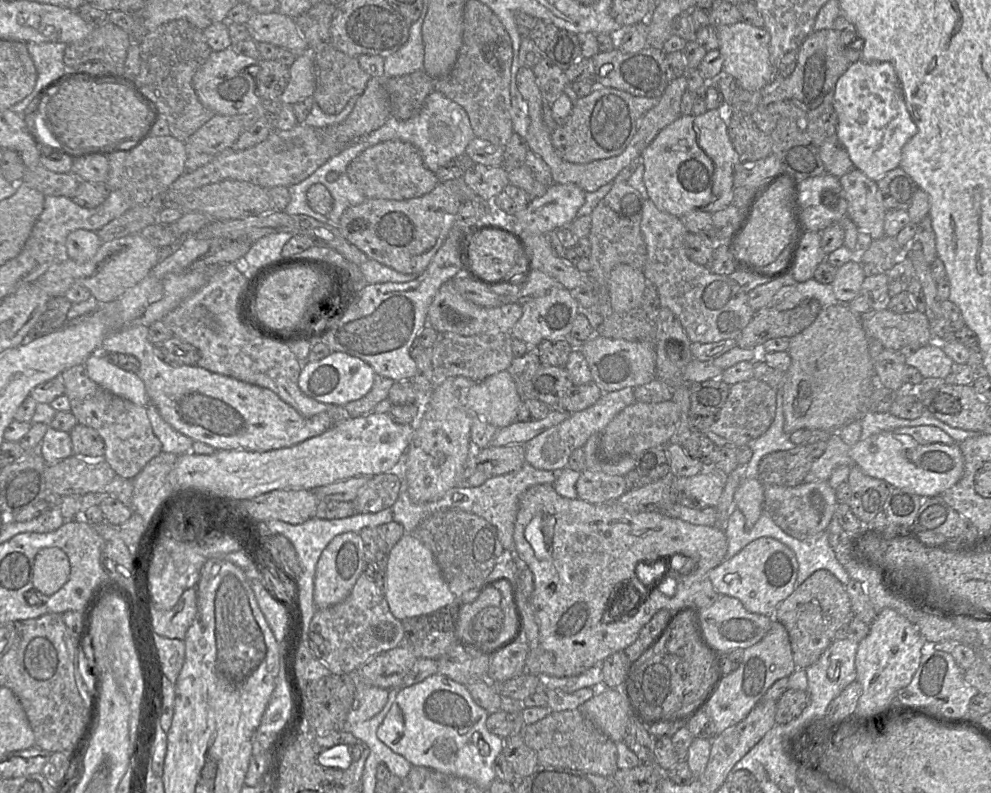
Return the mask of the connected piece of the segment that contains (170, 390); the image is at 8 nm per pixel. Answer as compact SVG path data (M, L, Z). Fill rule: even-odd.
M131 325L107 334L102 342L101 352L123 353L136 357L140 363L137 375L145 385L149 404L155 405L162 418L175 430L217 450L264 452L290 447L322 434L334 424L327 413L303 416L268 388L214 373L197 365L172 366L166 363L159 357L158 349L148 338L148 326Z

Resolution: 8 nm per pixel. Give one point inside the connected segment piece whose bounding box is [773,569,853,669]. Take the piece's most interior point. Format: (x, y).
(812, 613)

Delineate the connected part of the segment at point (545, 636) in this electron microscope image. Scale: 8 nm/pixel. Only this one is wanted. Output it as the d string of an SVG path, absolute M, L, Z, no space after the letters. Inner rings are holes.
M548 483L534 485L530 488L528 488L521 495L521 499L519 502L519 509L518 509L518 513L517 513L517 517L516 517L515 525L514 525L513 540L514 540L514 554L516 555L517 558L519 558L520 560L522 560L526 563L528 568L532 571L533 577L534 577L534 590L531 594L531 604L533 606L535 618L536 618L536 621L537 621L537 624L539 627L539 646L536 649L532 649L532 650L529 649L528 655L525 660L525 673L524 674L530 674L530 675L534 675L537 677L572 677L572 676L577 676L577 675L582 674L583 672L585 672L586 670L588 670L589 668L591 668L595 665L600 665L601 662L605 658L610 656L611 654L618 652L618 651L623 651L625 648L627 648L629 645L631 645L637 639L642 627L650 621L650 619L653 617L653 615L656 612L658 612L661 609L667 609L670 611L671 609L675 609L675 608L681 606L682 604L684 604L687 601L693 601L693 596L696 593L701 581L703 581L704 579L707 579L708 572L710 570L712 570L713 568L715 568L716 566L718 566L721 562L724 561L724 557L725 557L725 554L728 549L728 542L727 542L725 532L723 530L723 527L721 527L719 525L694 525L694 524L691 524L684 520L681 520L679 518L670 517L668 515L665 515L662 512L656 512L656 511L647 511L647 512L628 511L625 508L623 508L622 506L617 505L614 502L589 503L589 502L584 501L579 498L569 499L569 498L559 495L555 491L553 484L548 484ZM655 561L662 561L663 564L667 564L667 566L669 568L669 572L667 571L667 567L666 567L666 572L663 574L663 577L660 580L662 583L669 584L670 588L665 590L664 592L661 592L658 589L655 589L648 595L648 598L645 598L645 600L643 601L642 600L643 593L640 592L640 590L637 588L636 584L633 581L633 579L635 577L635 569L636 569L637 564L640 562L655 562ZM625 598L628 598L628 602L629 602L628 607L621 613L618 613L618 609L623 607L622 602Z

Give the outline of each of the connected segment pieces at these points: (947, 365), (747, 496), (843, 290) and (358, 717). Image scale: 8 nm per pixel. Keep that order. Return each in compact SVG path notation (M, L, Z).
M932 339L932 342L920 347L916 352L905 358L906 365L919 370L924 378L944 379L951 373L953 360L941 348L941 344Z
M743 478L734 493L734 504L745 517L745 529L749 530L763 511L764 485L758 479Z
M855 257L837 268L832 282L834 295L840 303L849 303L861 293L861 286L865 279L862 264Z
M357 681L355 698L347 716L348 724L366 721L378 714L387 703L388 691Z

